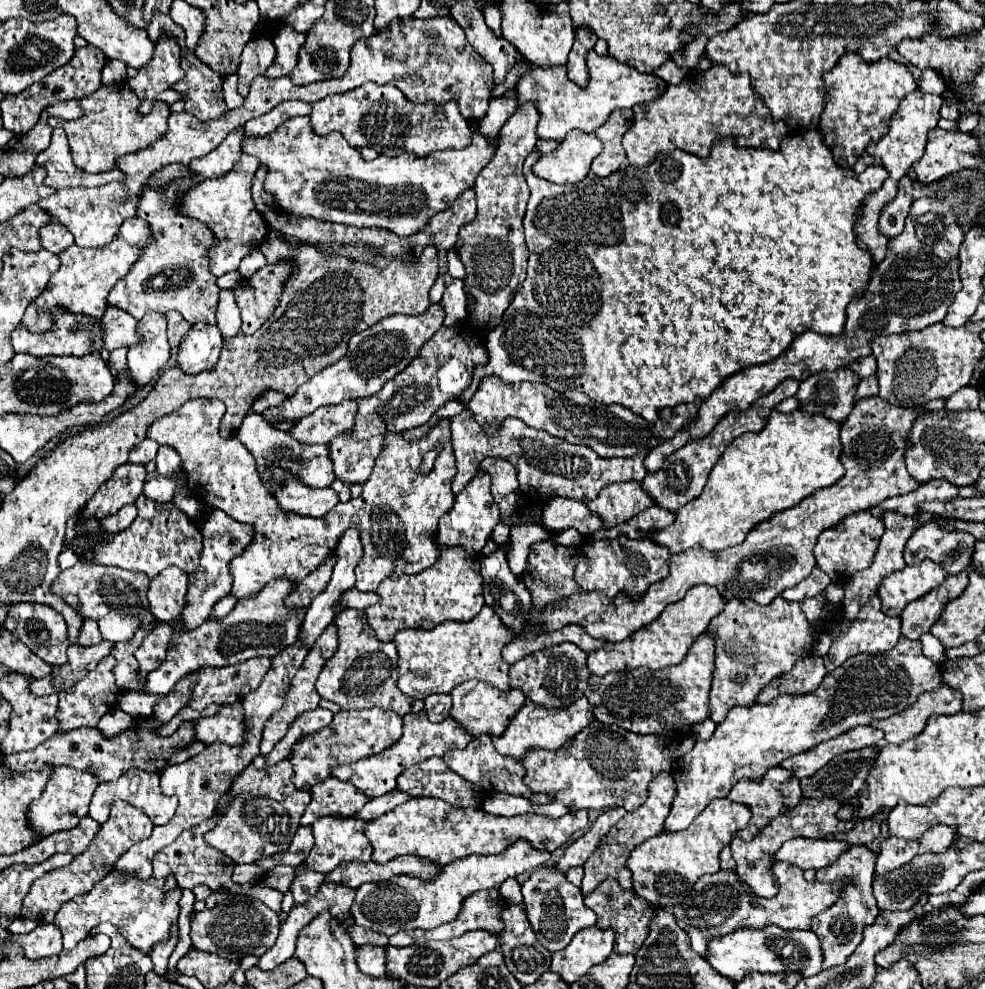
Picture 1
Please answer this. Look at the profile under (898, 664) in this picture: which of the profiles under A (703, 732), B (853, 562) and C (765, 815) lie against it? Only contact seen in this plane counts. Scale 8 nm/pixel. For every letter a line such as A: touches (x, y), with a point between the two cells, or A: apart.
A: touches (709, 737)
B: apart
C: touches (751, 779)

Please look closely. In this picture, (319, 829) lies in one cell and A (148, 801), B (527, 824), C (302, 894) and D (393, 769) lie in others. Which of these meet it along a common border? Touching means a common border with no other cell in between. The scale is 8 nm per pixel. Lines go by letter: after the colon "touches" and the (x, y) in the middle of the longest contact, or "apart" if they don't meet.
A: apart
B: touches (368, 840)
C: touches (313, 870)
D: apart

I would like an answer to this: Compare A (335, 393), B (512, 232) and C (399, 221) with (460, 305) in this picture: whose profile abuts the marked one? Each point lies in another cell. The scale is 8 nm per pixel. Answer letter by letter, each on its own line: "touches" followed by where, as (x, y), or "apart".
A: touches (443, 310)
B: touches (467, 313)
C: apart

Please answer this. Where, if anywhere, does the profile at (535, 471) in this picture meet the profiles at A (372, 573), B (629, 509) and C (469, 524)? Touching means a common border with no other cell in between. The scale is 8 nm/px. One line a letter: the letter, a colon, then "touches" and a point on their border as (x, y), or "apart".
A: touches (454, 457)
B: touches (610, 484)
C: touches (467, 483)

